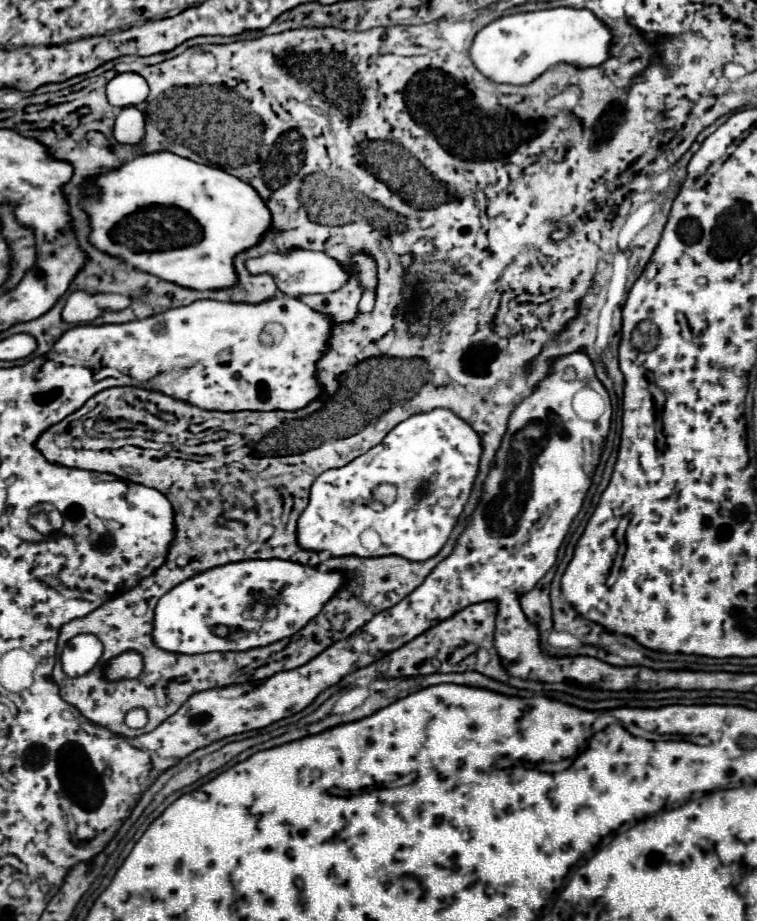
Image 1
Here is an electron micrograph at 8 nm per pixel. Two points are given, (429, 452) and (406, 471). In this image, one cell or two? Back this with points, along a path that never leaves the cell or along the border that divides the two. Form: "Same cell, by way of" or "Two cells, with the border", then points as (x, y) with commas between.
Same cell, by way of (418, 460)

